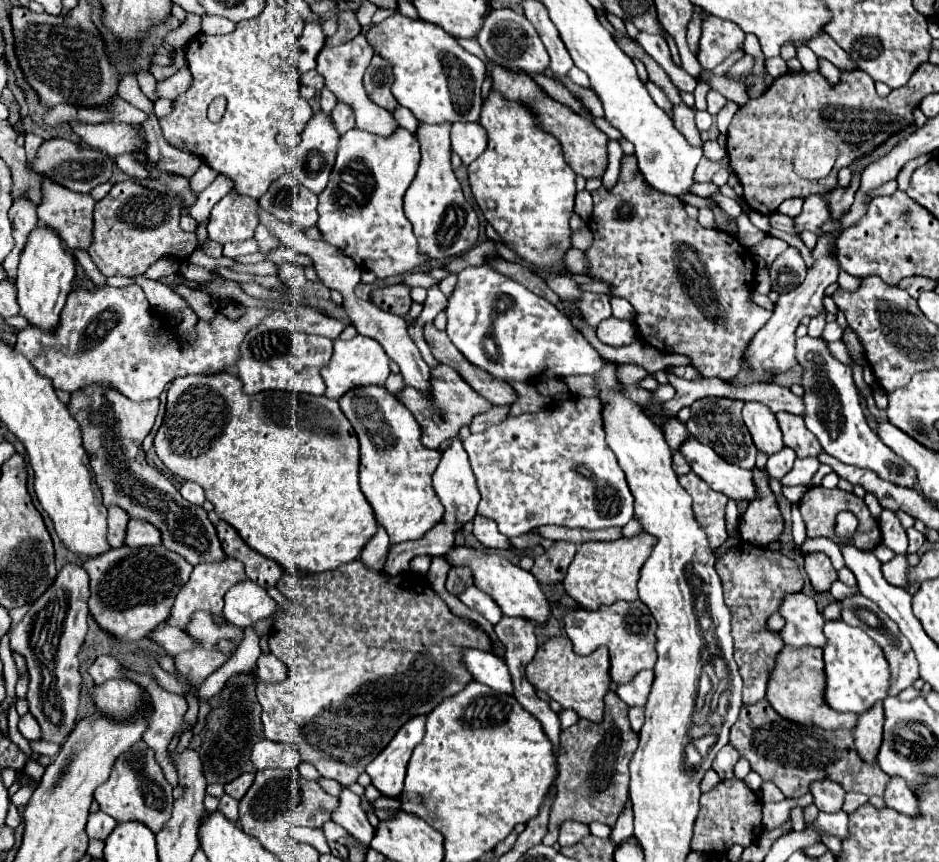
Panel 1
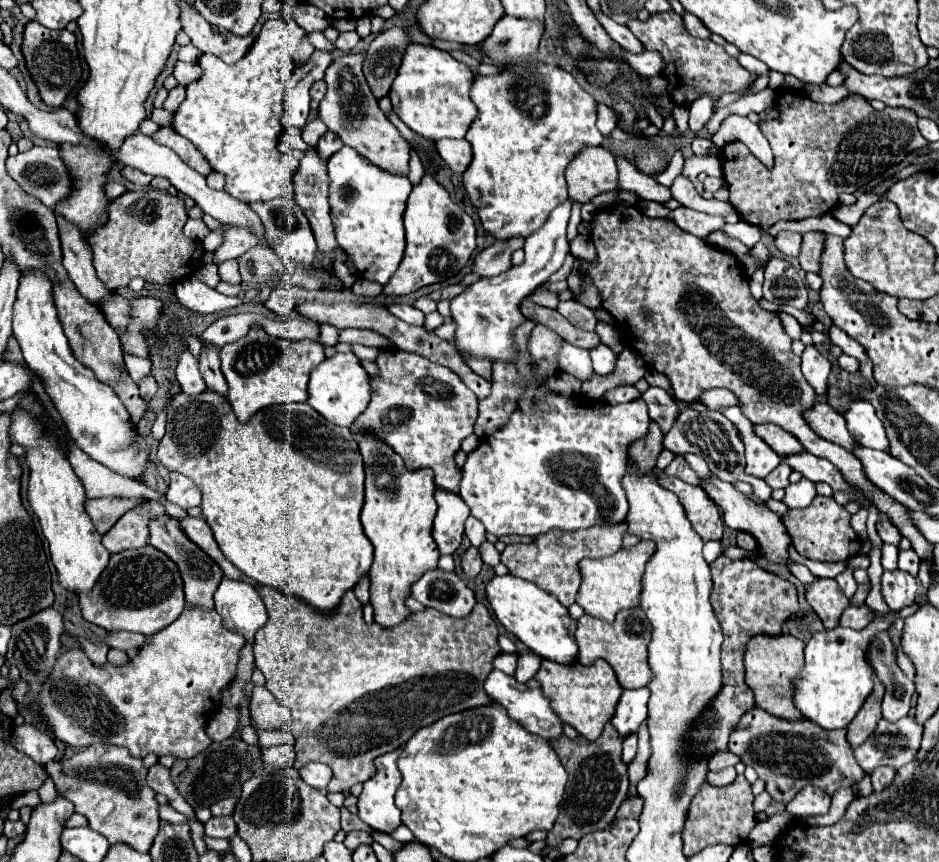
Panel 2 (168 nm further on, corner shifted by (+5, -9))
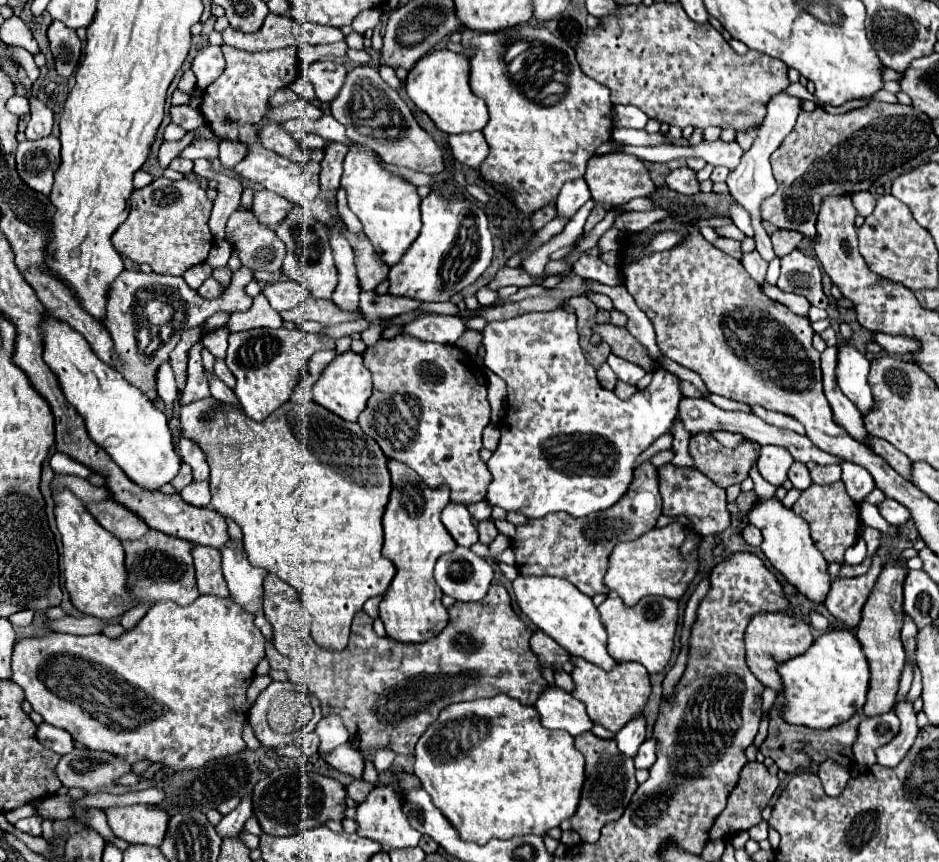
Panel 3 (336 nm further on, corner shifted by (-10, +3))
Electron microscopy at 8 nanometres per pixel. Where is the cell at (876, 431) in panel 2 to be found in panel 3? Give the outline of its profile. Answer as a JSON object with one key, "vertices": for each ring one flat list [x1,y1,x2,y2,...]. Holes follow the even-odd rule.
{"vertices":[[840,344,838,346,838,364,836,364,836,382,840,386,840,390,860,408,860,412,866,412,870,406,872,406,872,392,870,392,870,386,868,386,868,376,870,372,870,362,866,360,866,356,854,348,854,346,848,346,848,344]]}

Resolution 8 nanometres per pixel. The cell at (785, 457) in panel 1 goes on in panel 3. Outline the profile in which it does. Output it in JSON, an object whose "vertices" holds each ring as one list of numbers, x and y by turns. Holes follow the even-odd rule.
{"vertices":[[794,462,794,464,790,466,788,478,790,478,790,482,792,482,792,486,794,486,796,490,806,490,806,488,812,484,810,472,808,472,808,468,806,468,804,464,796,464,796,462]]}

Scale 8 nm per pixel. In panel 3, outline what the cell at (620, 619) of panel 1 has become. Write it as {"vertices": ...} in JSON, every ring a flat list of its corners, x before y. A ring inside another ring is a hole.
{"vertices":[[608,596,598,606,600,618,608,632,608,652,618,662,638,662,650,674,662,672,674,650,674,634,678,626,678,602,664,596,644,596,636,606,628,608,618,596]]}

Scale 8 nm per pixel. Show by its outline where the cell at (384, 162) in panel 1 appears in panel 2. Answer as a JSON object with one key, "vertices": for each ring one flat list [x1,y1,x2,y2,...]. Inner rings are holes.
{"vertices":[[349,146,329,158,329,180,331,220,339,246,351,256,361,278,387,284,405,252,403,210,413,184,403,174,385,172]]}

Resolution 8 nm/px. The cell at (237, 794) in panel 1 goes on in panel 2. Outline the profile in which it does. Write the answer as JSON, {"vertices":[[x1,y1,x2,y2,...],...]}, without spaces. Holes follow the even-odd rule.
{"vertices":[[225,798,225,800,219,800,217,804,211,806,211,812,213,816,223,816,223,814,231,814,235,810,235,798]]}

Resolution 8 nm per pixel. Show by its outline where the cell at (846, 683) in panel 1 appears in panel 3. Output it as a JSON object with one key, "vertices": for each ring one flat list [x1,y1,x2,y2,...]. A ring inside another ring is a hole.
{"vertices":[[826,632,814,640,814,644,804,654,778,664,776,670,782,678,782,692,778,702,780,716,788,724,818,730,832,728,850,720,852,714,860,712,866,702,870,668,854,632]]}

